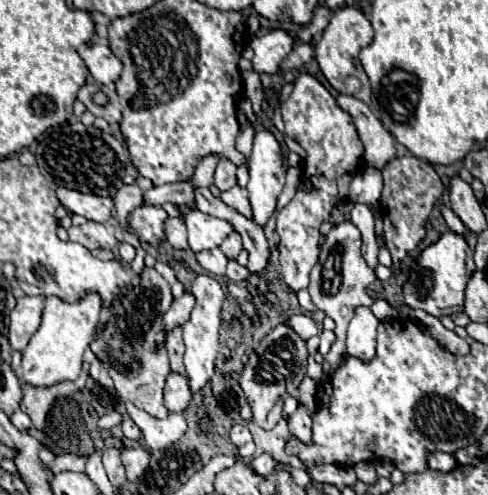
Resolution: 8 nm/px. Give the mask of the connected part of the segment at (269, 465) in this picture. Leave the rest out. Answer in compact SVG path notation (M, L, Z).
M259 455L259 457L253 457L253 461L249 463L249 467L257 475L269 475L269 473L275 471L275 459L273 457L267 457L267 455Z

